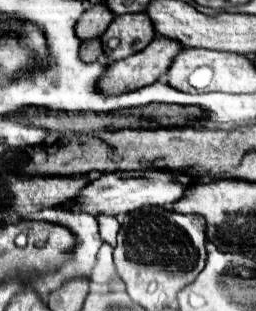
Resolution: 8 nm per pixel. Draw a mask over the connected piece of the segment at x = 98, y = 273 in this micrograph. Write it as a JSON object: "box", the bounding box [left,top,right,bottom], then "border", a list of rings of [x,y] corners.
{"box":[91,244,117,286],"border":[[[103,244],[99,254],[97,254],[97,262],[95,262],[91,280],[95,280],[95,284],[107,286],[115,276],[117,276],[117,270],[115,270],[115,264],[113,264],[113,246]]]}

